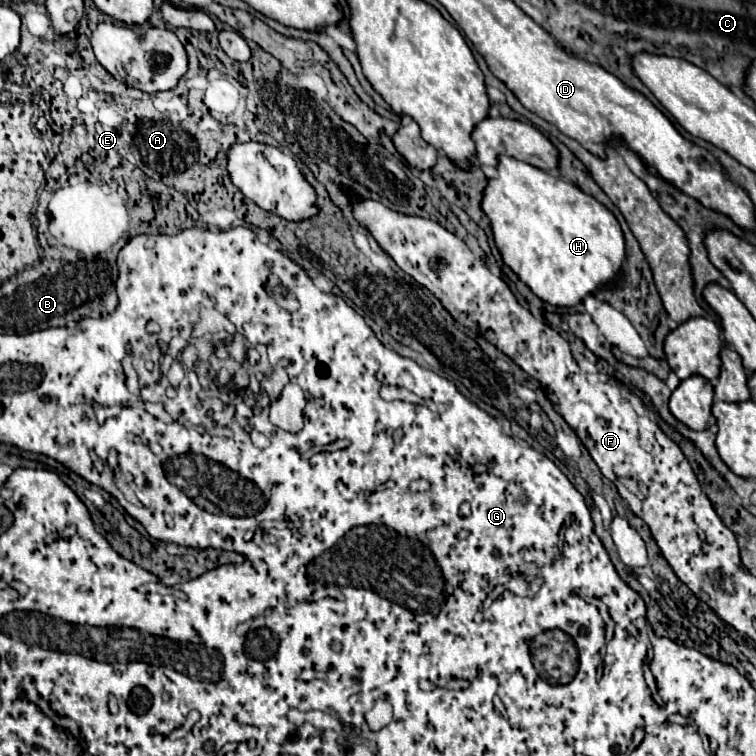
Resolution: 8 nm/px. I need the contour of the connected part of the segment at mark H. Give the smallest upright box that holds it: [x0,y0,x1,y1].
[484,157,624,307]

